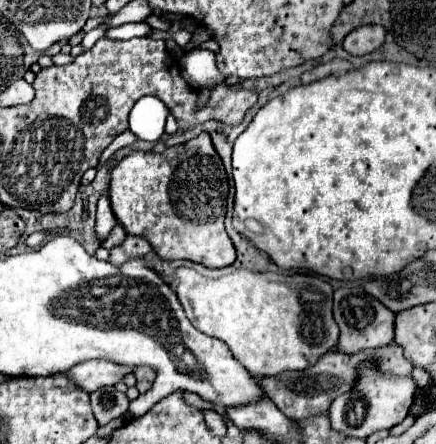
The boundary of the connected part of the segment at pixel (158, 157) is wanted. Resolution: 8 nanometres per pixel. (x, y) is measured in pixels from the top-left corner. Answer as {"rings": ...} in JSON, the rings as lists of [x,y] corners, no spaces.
{"rings":[[[201,133],[199,137],[167,147],[163,153],[151,151],[133,151],[131,155],[123,157],[111,171],[111,185],[109,185],[109,199],[117,221],[125,227],[129,235],[143,235],[161,259],[189,259],[193,263],[201,263],[209,269],[225,267],[235,261],[235,247],[229,239],[223,219],[227,207],[227,175],[219,155],[213,149],[211,137]]]}

